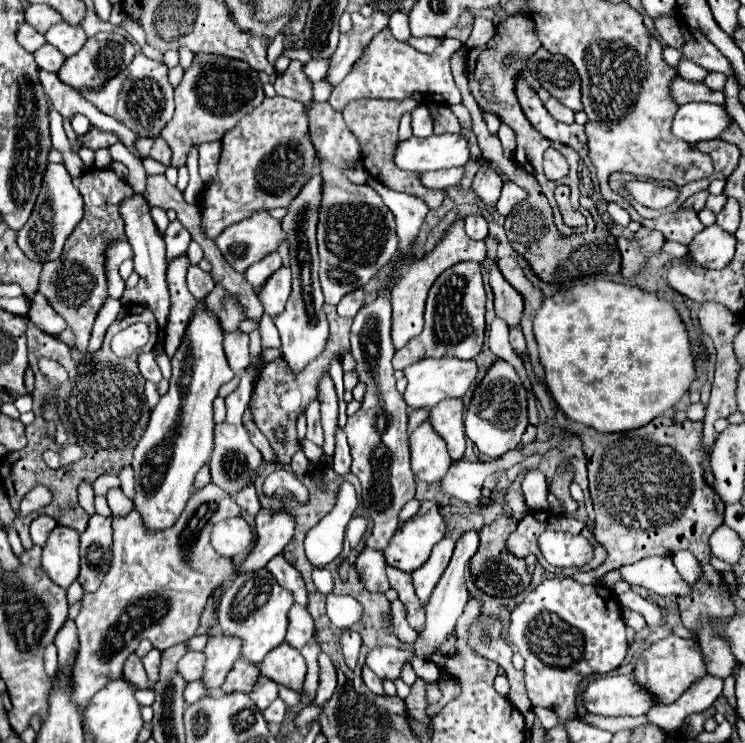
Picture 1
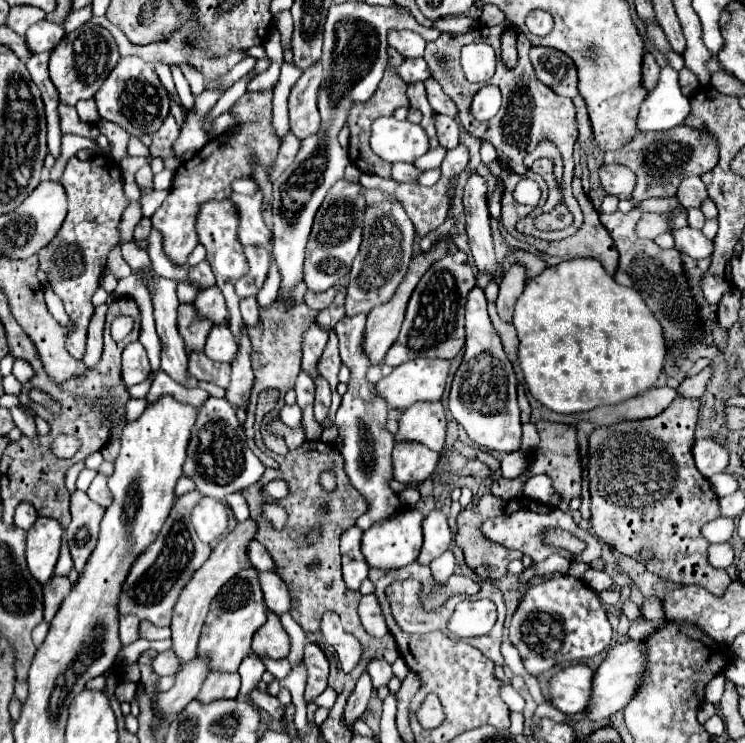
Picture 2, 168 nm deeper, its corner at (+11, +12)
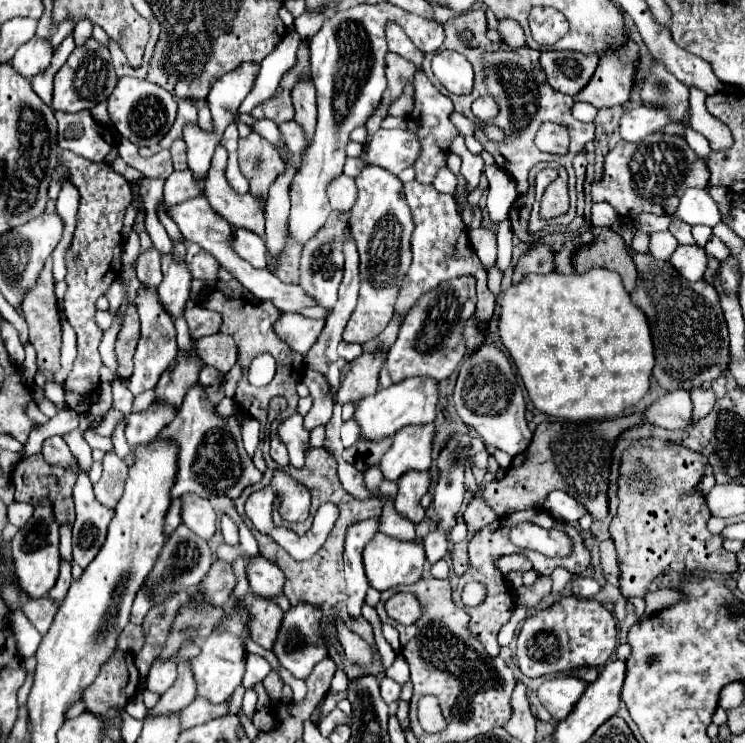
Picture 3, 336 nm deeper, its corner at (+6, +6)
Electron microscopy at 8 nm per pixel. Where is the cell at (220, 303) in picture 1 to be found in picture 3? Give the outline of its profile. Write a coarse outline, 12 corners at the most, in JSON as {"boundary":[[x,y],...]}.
{"boundary":[[180,352],[178,366],[158,382],[154,404],[178,410],[188,386],[198,382],[200,358]]}

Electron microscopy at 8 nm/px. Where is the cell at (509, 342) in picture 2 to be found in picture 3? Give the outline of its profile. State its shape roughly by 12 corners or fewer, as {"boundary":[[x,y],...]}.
{"boundary":[[494,264],[488,268],[488,288],[500,294],[502,270]]}

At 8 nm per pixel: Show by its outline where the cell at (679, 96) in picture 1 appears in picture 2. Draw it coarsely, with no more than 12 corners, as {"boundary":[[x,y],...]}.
{"boundary":[[653,54],[643,58],[643,84],[653,90],[659,80],[659,64]]}

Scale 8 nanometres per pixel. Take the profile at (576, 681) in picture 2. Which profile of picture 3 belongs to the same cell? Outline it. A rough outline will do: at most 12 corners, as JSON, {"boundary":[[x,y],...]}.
{"boundary":[[548,678],[538,698],[564,720],[582,696],[580,678]]}

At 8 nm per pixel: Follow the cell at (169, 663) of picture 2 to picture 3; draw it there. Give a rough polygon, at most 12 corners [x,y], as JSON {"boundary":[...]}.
{"boundary":[[154,662],[146,690],[164,694],[176,680],[176,664]]}

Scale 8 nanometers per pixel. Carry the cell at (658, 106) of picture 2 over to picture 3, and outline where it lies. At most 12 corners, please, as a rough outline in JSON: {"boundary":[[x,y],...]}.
{"boundary":[[634,108],[620,118],[620,136],[636,142],[670,124],[664,108]]}

